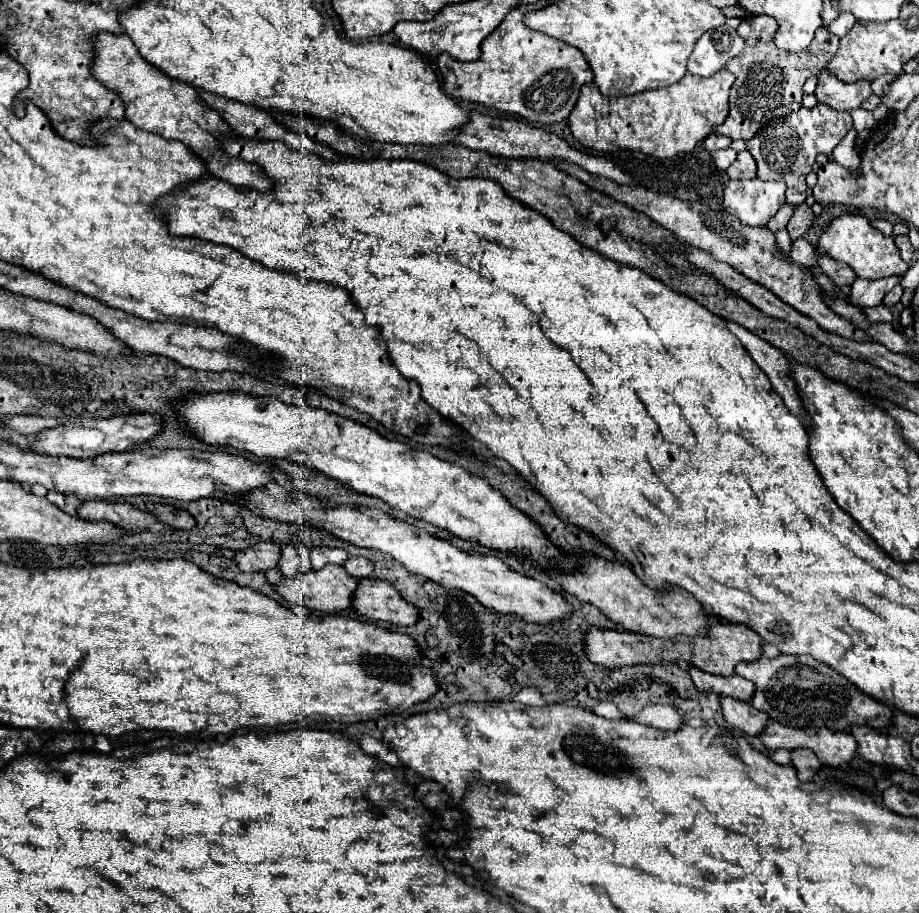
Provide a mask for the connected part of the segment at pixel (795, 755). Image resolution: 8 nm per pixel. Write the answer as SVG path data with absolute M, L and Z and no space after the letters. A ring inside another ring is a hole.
M807 748L793 750L791 762L797 768L797 776L799 776L801 782L809 782L821 768L821 762L817 760L817 756L813 756L813 752L809 752Z

